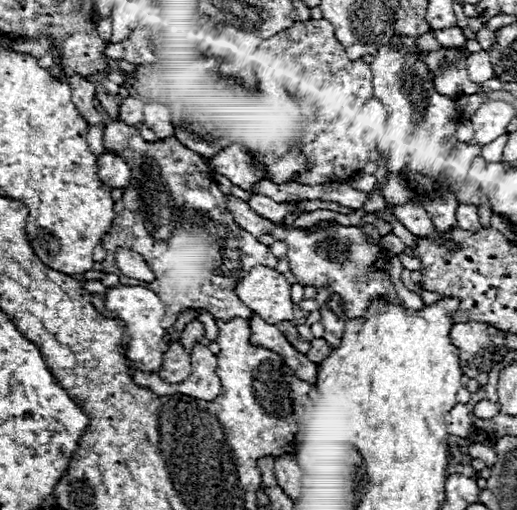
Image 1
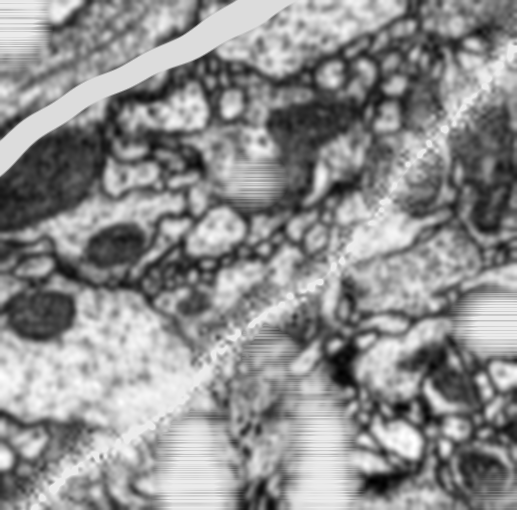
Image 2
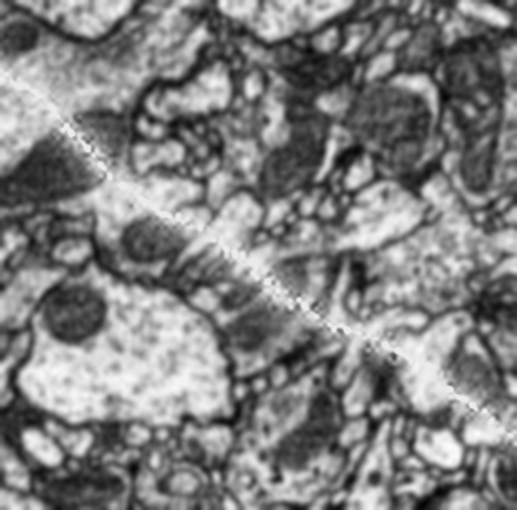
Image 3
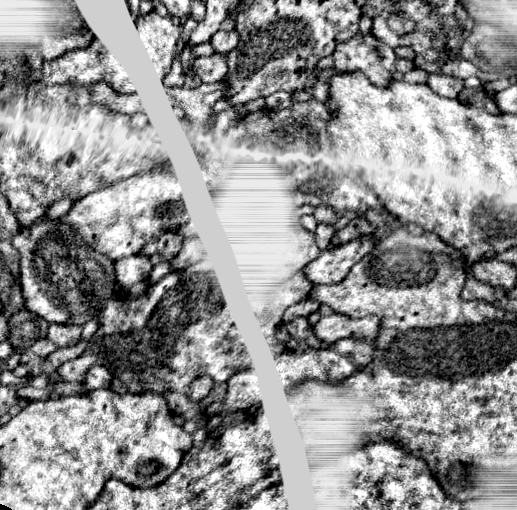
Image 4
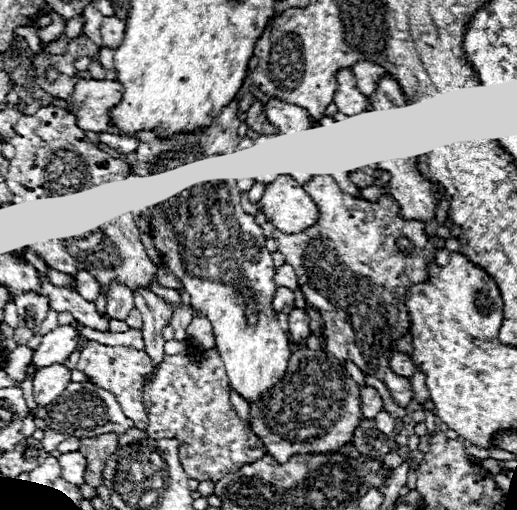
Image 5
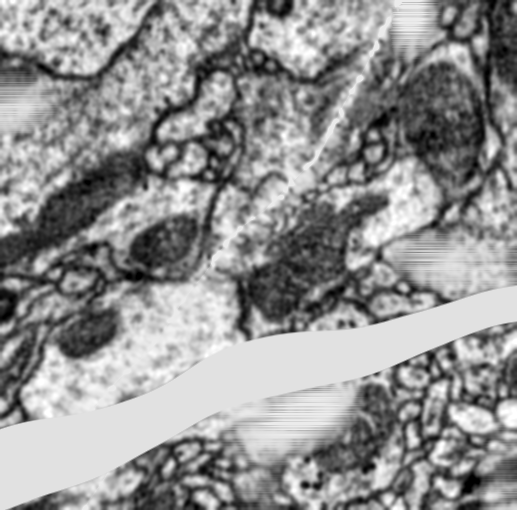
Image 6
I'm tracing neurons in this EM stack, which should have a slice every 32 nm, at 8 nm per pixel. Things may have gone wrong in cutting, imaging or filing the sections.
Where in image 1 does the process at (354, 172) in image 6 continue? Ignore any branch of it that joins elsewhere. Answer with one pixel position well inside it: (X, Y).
(264, 205)

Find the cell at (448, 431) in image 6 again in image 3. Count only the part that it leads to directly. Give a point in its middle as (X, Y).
(411, 461)

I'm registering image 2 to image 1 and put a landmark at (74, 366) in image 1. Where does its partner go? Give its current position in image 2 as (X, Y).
(109, 16)

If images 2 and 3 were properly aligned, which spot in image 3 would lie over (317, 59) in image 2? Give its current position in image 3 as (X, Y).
(311, 25)

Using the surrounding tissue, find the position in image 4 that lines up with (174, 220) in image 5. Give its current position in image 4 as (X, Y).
(275, 133)

